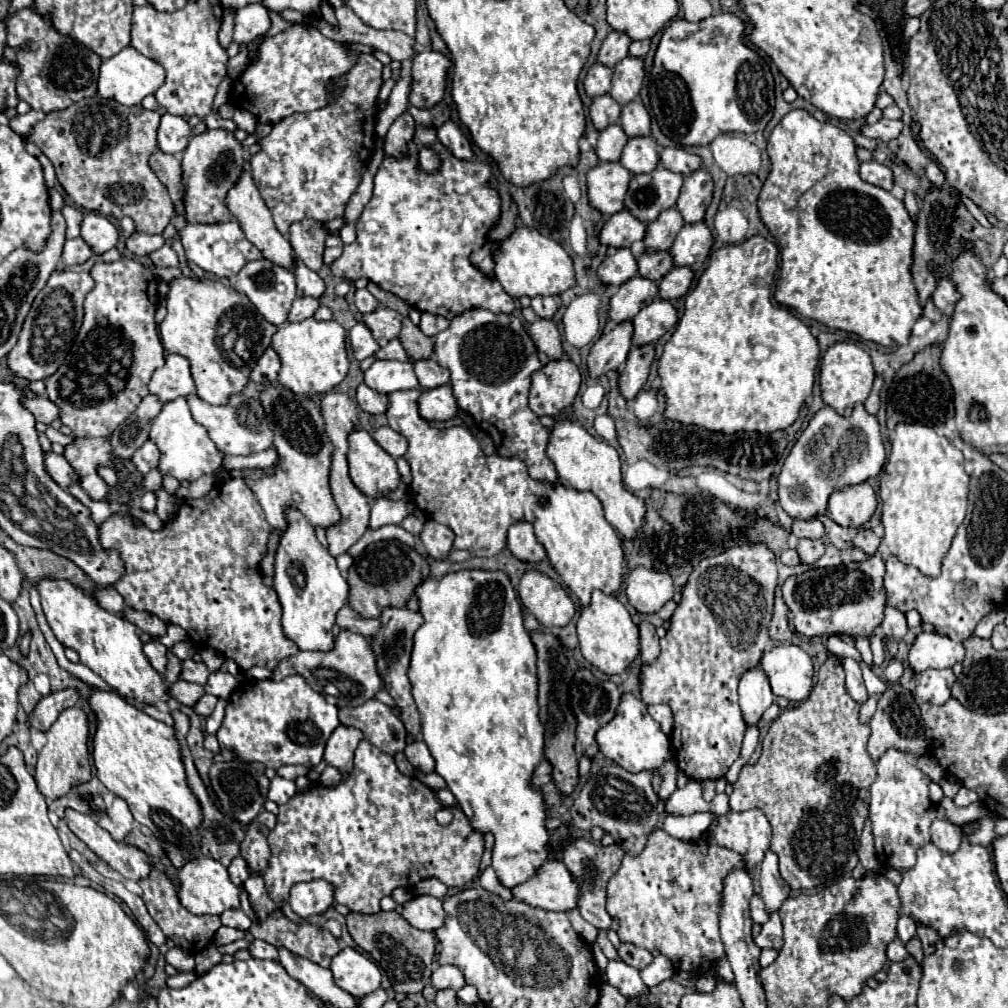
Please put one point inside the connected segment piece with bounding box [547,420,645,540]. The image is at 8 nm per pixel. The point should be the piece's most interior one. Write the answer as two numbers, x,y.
584,462

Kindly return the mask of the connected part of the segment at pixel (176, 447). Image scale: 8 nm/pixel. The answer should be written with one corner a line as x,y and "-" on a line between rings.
175,398
163,404
159,416
153,420
151,426
151,440
155,440
161,452
161,460
159,460
161,474
171,474
177,480
193,482
203,474
215,474
217,468
223,464
223,454
217,450
207,430
199,422
193,422
193,414
189,414
187,398

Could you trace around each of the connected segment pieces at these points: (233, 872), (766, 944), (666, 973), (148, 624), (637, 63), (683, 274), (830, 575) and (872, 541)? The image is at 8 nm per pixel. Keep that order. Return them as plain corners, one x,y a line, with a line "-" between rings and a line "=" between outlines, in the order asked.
237,856
231,864
229,864
229,878
235,886
243,886
243,882
249,878
249,866
245,866
245,858
=
773,912
769,922
761,926
759,936
755,938
759,948
781,948
783,946
783,927
778,912
=
659,954
659,956
653,958
653,962
651,962
645,970
641,970
641,980
643,980
649,988
653,988
653,986
657,986
659,982
671,978
673,974
675,974
673,964
671,964
665,956
=
127,608
127,610
125,610
125,618
127,618
129,622
133,622
135,626
139,626
143,632
147,632
147,634
153,636
153,638
165,636
165,632
167,632
167,624
161,622
161,620
159,620
157,616
153,616
153,614
=
627,56
615,66
613,74
613,86
611,86
611,96
619,104
629,104
631,100
637,98
645,78
645,64
641,58
=
673,266
673,270
659,282
659,296
665,300
681,298
693,282
693,270
689,266
=
879,552
865,562
851,562
849,566
839,566
837,570
813,568
805,574
791,576
783,584
783,600
795,616
795,630
805,636
845,632
849,636
863,634
869,638
883,620
883,576
885,562
=
859,528
857,530
857,536
853,540
853,546
861,548
865,554
873,554
877,548
879,548
879,538
875,536
873,530
865,530
865,528

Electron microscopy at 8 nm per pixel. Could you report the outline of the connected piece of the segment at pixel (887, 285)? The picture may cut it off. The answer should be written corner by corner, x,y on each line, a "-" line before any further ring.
791,110
773,128
767,140
771,174
757,206
765,226
781,246
781,274
775,300
829,328
857,334
881,346
903,346
909,342
915,320
923,314
911,276
915,222
905,204
891,192
861,180
861,160
855,152
857,146
845,130
819,122
805,110

